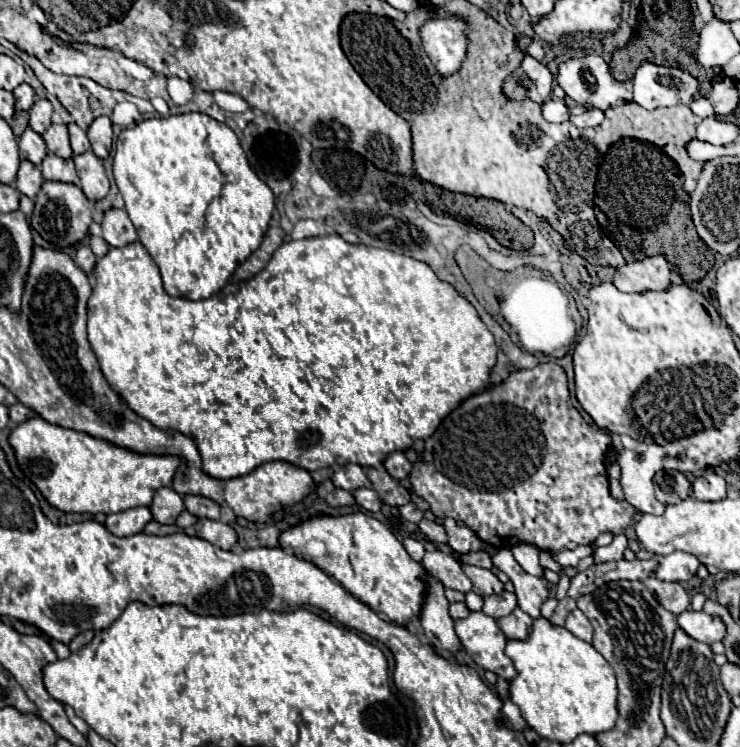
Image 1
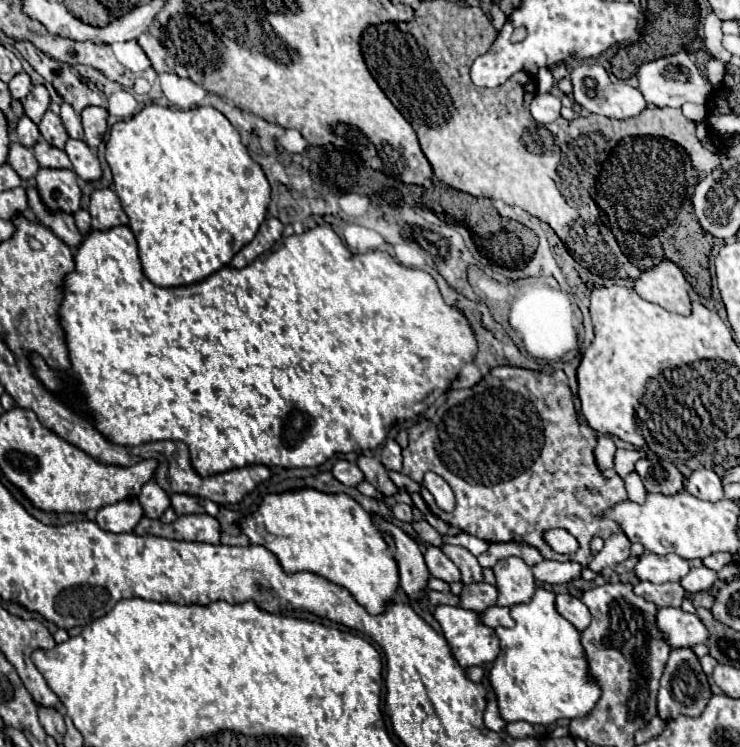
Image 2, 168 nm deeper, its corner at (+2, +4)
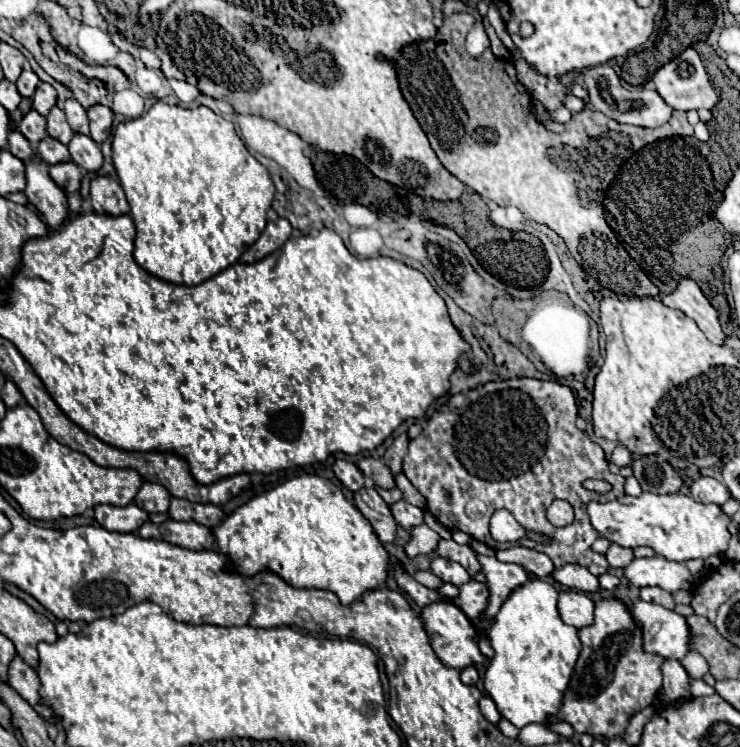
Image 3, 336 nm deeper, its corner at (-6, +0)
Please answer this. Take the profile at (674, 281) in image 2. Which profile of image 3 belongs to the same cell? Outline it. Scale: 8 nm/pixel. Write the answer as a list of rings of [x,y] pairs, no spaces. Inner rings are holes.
[[[679,279],[679,285],[673,293],[661,295],[659,301],[671,309],[683,311],[687,317],[691,317],[697,327],[707,335],[713,343],[723,343],[723,329],[717,319],[717,311],[711,307],[707,297],[701,293],[699,285],[693,279]]]

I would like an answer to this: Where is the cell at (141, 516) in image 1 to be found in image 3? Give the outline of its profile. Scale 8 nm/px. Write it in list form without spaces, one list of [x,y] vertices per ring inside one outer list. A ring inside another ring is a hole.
[[[129,503],[125,507],[115,505],[97,505],[95,507],[95,519],[101,527],[107,531],[119,531],[119,533],[137,533],[139,527],[149,519],[147,511],[137,507],[135,503]]]

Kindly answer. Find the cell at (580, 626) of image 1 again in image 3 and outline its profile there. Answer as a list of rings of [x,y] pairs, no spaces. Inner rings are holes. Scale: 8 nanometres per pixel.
[[[561,591],[557,607],[567,625],[583,629],[593,623],[593,599],[581,591]]]

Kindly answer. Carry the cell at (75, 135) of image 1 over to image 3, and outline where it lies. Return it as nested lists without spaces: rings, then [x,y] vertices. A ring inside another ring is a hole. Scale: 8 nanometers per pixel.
[[[67,99],[67,101],[65,101],[65,115],[67,115],[67,123],[71,125],[71,129],[73,129],[75,133],[89,135],[89,119],[87,119],[87,111],[81,107],[79,101]]]

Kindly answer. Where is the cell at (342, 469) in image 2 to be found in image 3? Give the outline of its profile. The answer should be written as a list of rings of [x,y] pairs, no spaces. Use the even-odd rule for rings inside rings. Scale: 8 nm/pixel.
[[[337,459],[335,465],[333,465],[333,473],[335,477],[351,491],[359,491],[365,487],[365,477],[363,473],[357,469],[355,463],[351,461],[345,461],[345,459]]]

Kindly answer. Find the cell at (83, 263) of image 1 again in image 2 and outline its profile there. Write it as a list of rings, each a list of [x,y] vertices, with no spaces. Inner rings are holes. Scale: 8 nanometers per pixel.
[[[27,183],[25,187],[27,191],[27,199],[29,199],[29,207],[33,209],[33,213],[37,215],[37,219],[49,227],[61,241],[65,241],[69,247],[79,247],[83,235],[79,233],[77,225],[75,225],[75,219],[71,213],[65,213],[65,211],[59,211],[59,213],[51,213],[47,211],[47,207],[43,207],[43,201],[39,199],[39,191],[33,183]]]

